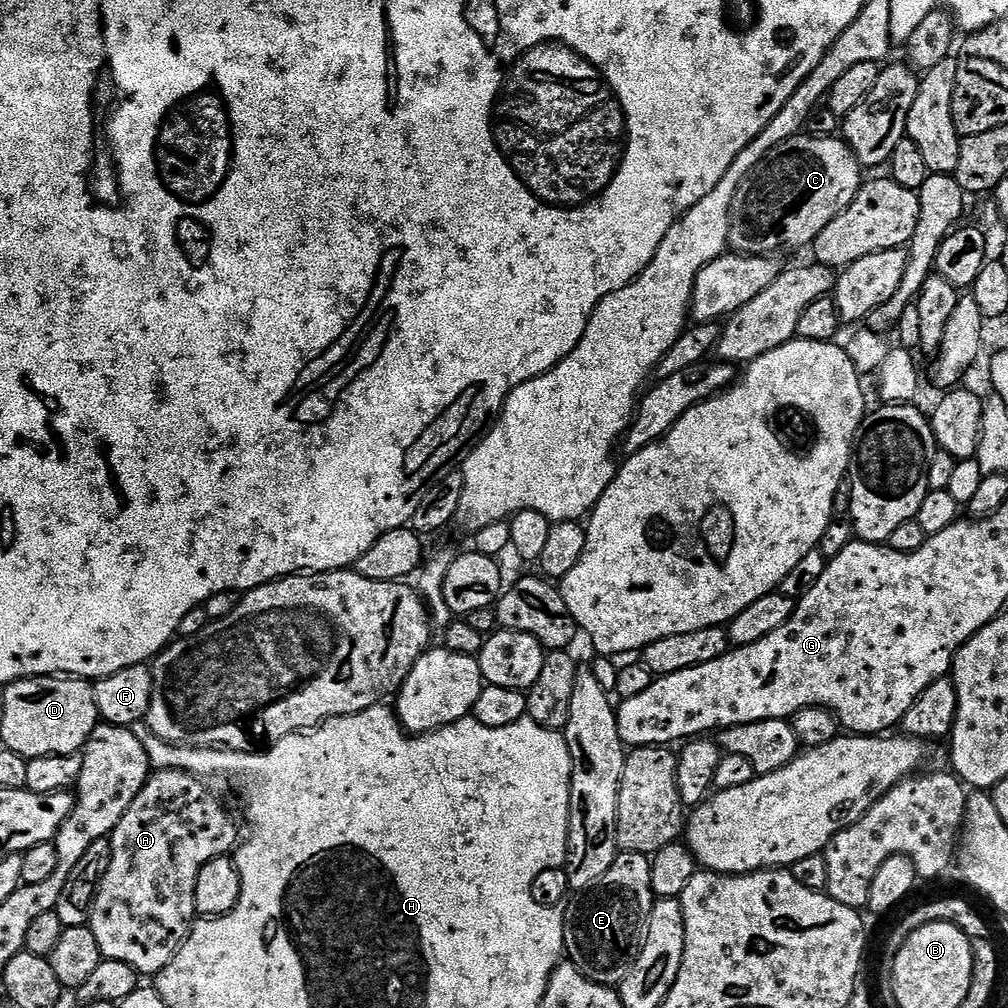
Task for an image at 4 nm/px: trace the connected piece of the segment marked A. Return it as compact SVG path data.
M179 768L153 771L110 837L110 870L106 870L100 889L96 891L90 927L94 938L98 938L103 959L126 962L144 978L155 978L175 958L192 933L192 925L198 919L198 876L204 864L229 855L238 844L235 818L200 780L203 779L199 775Z

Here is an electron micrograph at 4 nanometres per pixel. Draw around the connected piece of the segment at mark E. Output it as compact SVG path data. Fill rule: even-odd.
M620 852L614 858L610 870L606 870L606 874L602 874L600 881L593 884L577 899L580 901L569 910L568 920L566 916L563 921L564 946L571 963L579 966L593 980L599 980L601 984L619 986L626 978L626 974L630 974L630 970L642 950L644 939L648 933L650 910L654 903L650 886L651 865L651 859L641 852Z

